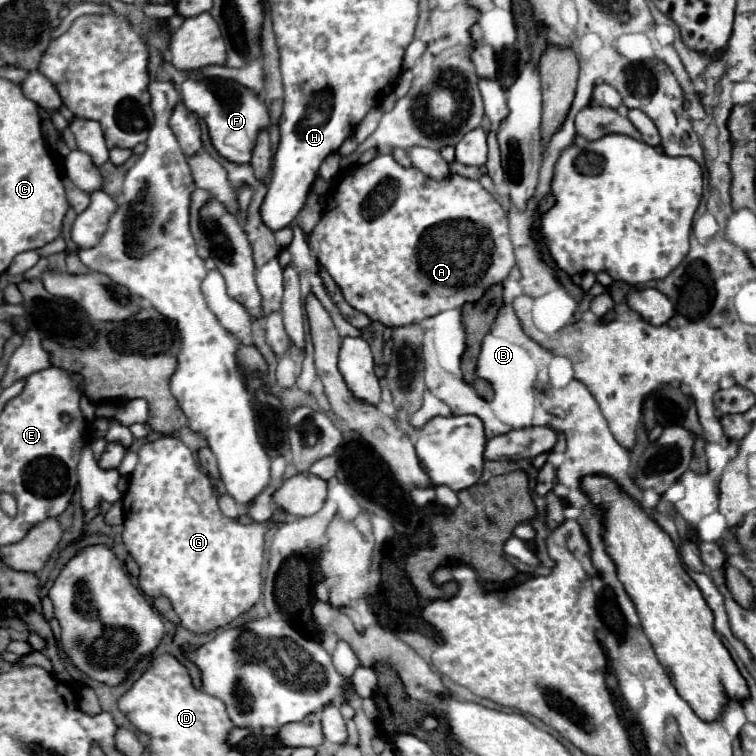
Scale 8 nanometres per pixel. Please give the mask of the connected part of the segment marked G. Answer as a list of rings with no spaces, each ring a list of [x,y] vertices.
[[[162,436],[140,448],[138,464],[122,496],[122,504],[126,506],[126,534],[122,534],[122,540],[140,566],[140,590],[148,598],[168,598],[182,626],[194,634],[210,634],[228,626],[234,618],[246,614],[260,598],[264,534],[270,526],[268,522],[254,522],[254,526],[234,522],[220,512],[218,500],[220,490],[212,486],[210,476],[198,468],[192,452],[174,436]]]

